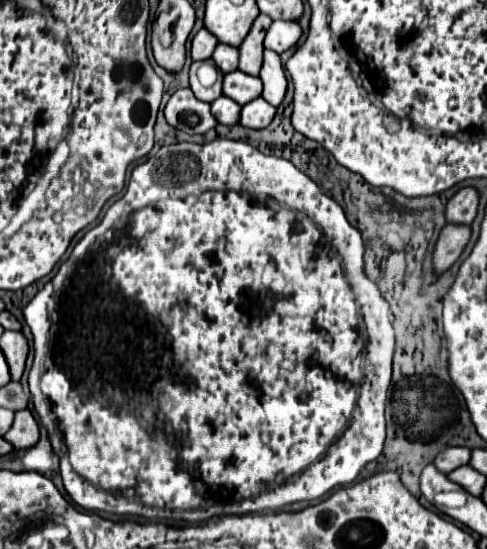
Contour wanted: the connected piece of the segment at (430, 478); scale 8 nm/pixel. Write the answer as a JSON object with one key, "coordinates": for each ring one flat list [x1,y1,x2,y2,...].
{"coordinates":[[426,465,424,471,422,471,422,477,420,477,420,489,422,489,422,495,434,503,434,495,440,493,440,491,454,491,454,489,460,489,456,483,452,483,448,479,446,473,438,471,434,465]]}

